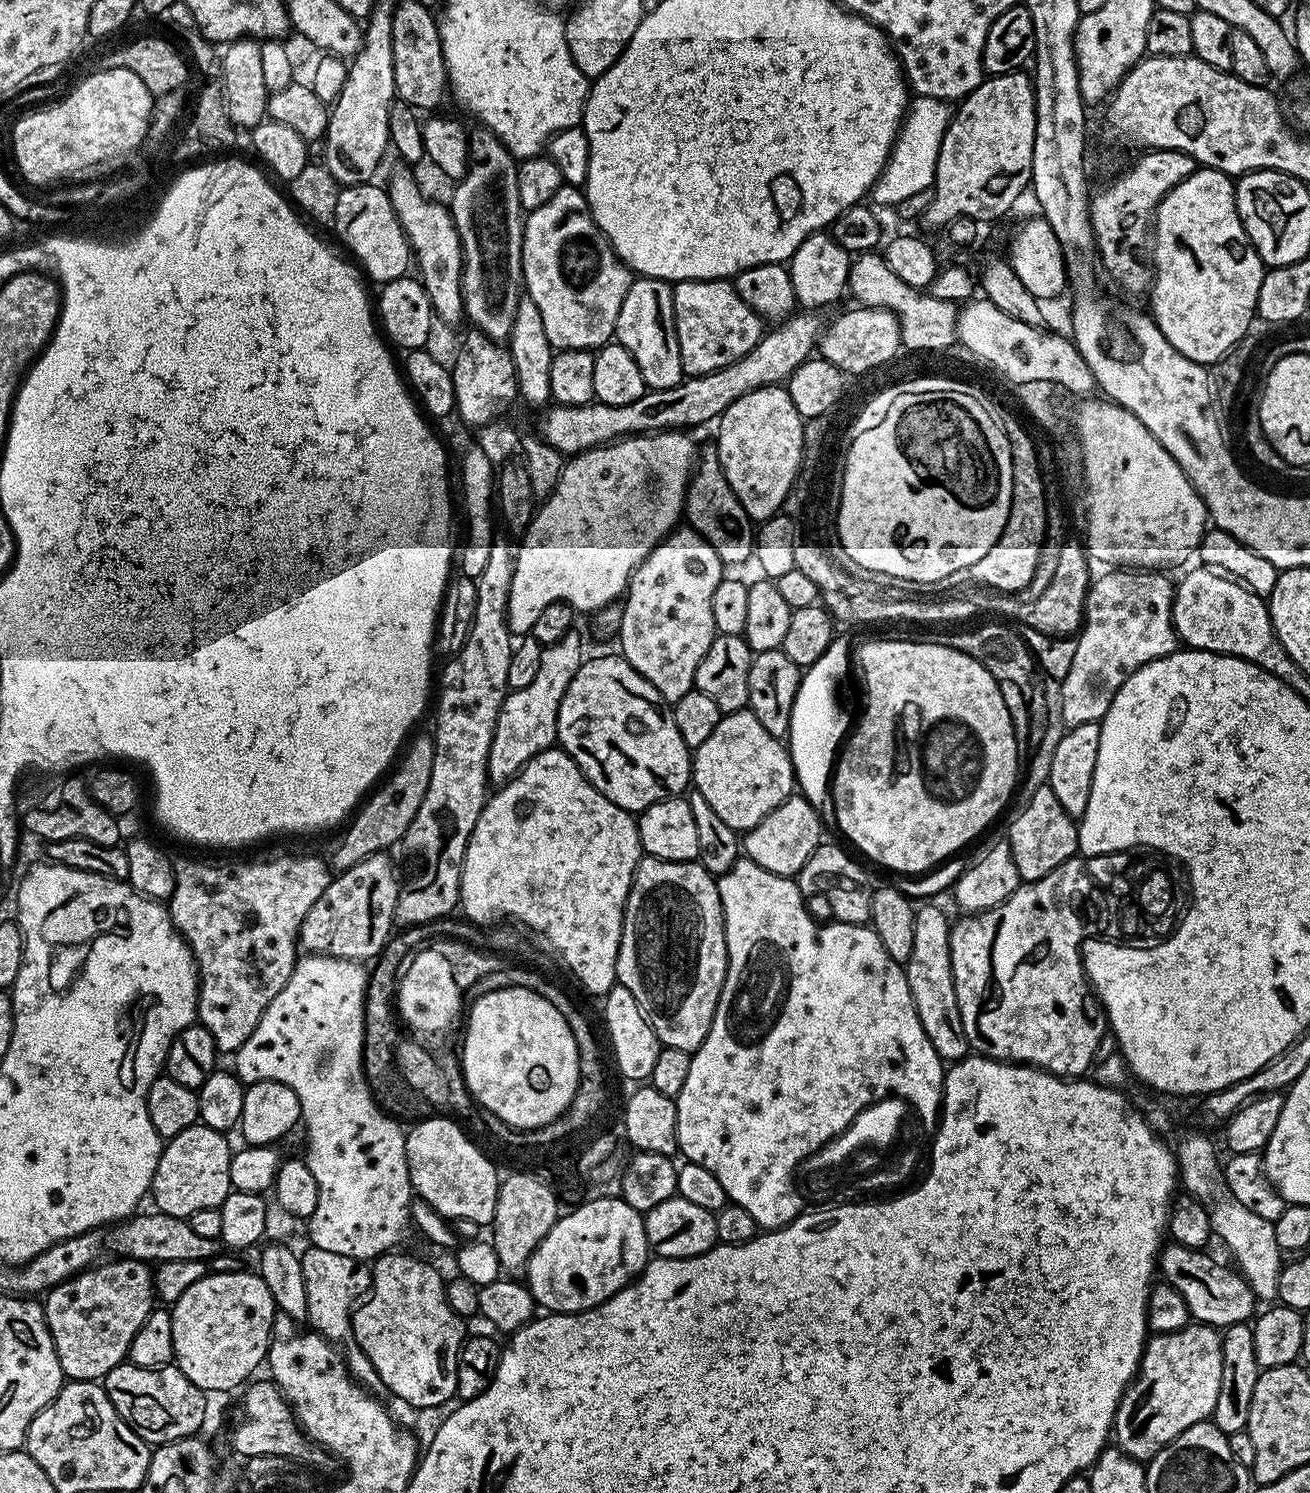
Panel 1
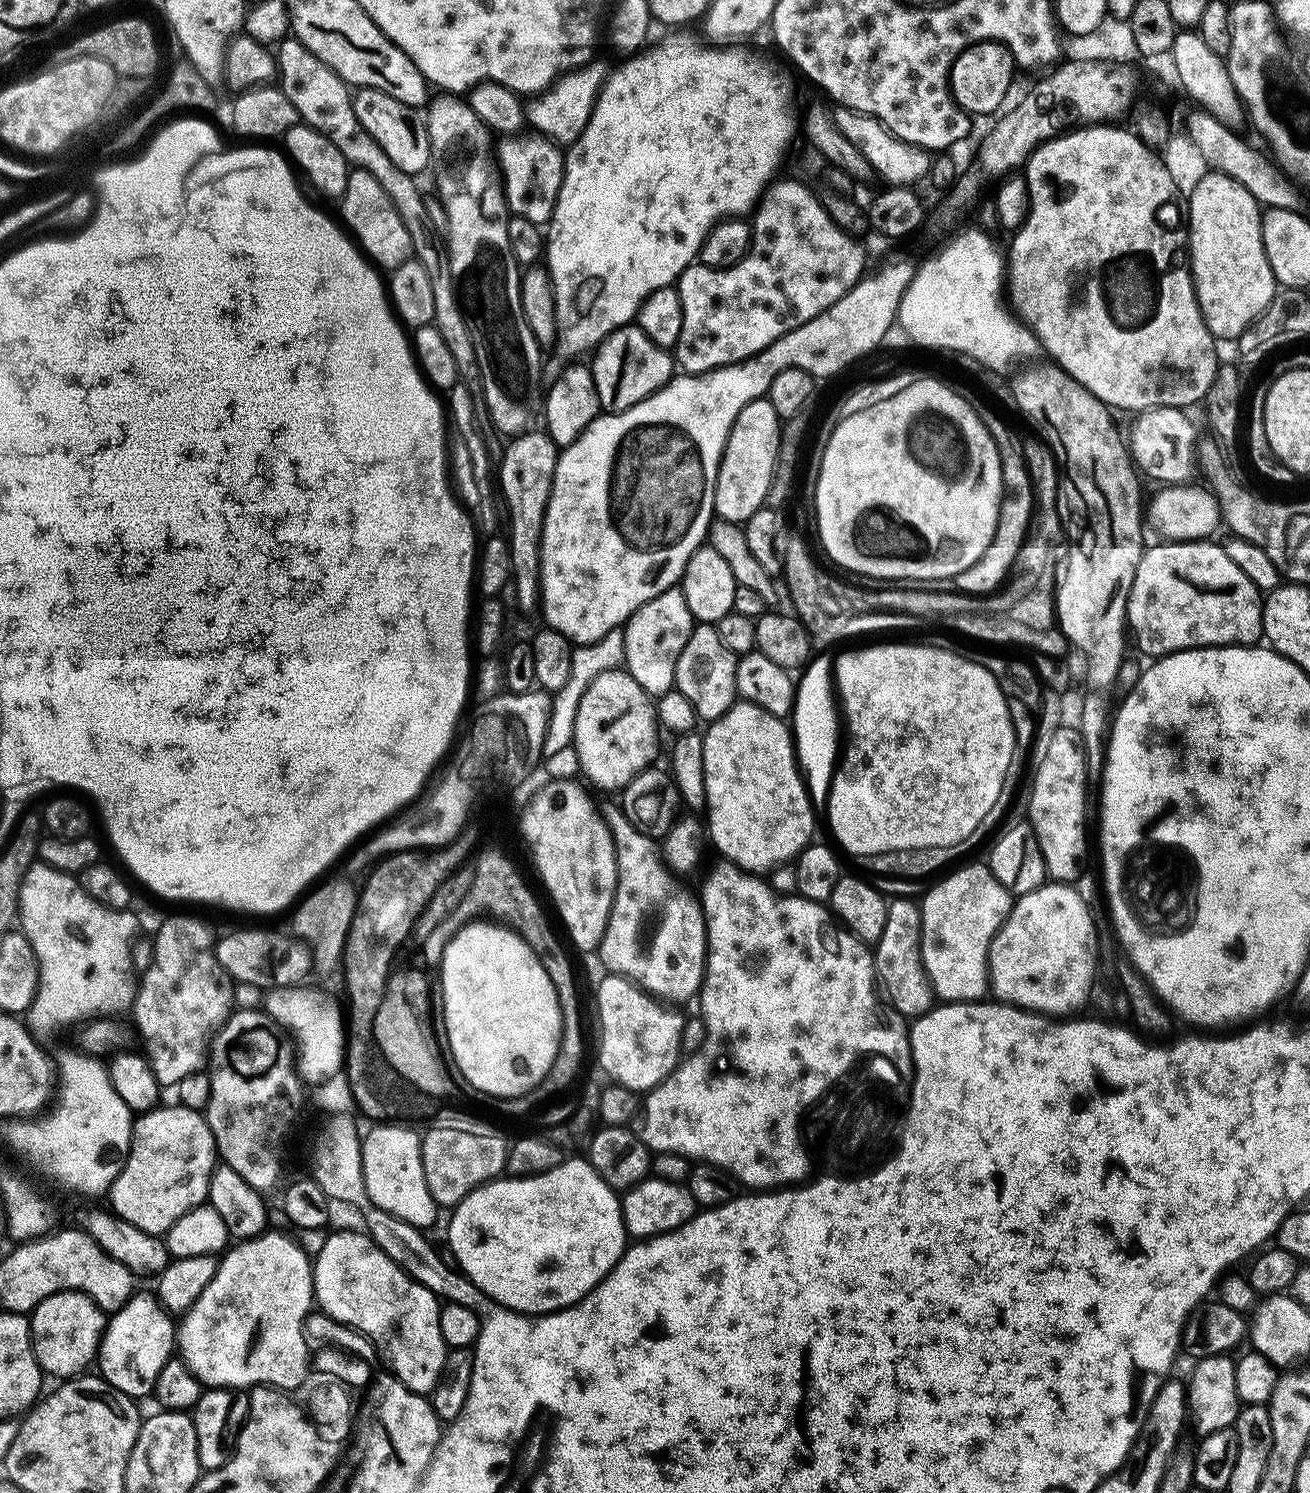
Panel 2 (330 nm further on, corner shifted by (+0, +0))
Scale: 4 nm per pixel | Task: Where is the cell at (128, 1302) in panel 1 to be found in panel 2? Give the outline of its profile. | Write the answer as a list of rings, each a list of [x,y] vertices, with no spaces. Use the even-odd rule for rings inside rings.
[[[59,1292],[46,1297],[38,1307],[30,1314],[30,1327],[32,1330],[32,1349],[36,1355],[41,1369],[56,1378],[72,1378],[83,1373],[88,1363],[95,1361],[98,1356],[100,1338],[104,1335],[106,1327],[105,1313],[100,1311],[97,1304],[83,1292]]]

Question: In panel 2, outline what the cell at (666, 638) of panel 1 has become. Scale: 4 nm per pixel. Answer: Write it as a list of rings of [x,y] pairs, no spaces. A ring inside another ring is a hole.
[[[673,586],[662,594],[646,602],[623,625],[626,637],[626,651],[623,663],[626,670],[653,698],[665,696],[673,691],[676,683],[676,663],[682,646],[690,638],[694,621],[690,614],[690,606],[686,606],[683,587]]]

